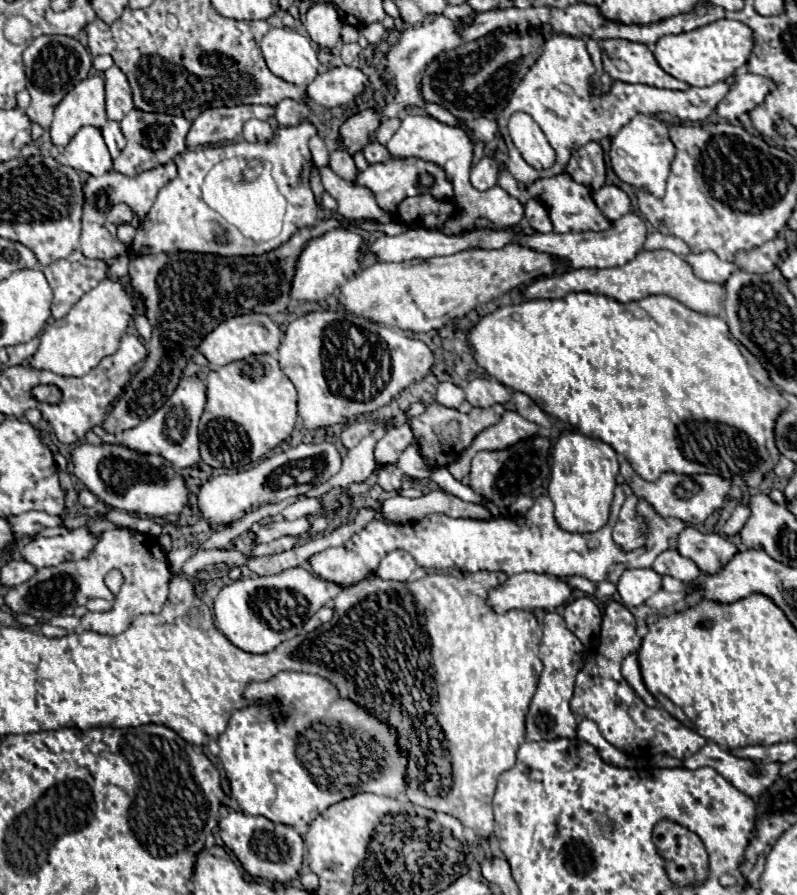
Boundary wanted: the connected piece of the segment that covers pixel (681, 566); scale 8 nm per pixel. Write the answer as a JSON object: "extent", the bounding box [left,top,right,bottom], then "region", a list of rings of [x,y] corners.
{"extent":[652,550,700,582],"region":[[[666,550],[662,552],[656,562],[652,564],[652,568],[660,574],[668,574],[668,576],[674,576],[678,580],[684,580],[684,582],[696,582],[700,578],[700,568],[696,566],[694,560],[682,556],[678,550]]]}

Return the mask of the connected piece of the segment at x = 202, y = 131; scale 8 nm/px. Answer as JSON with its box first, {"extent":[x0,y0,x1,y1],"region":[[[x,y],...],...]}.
{"extent":[186,106,274,148],"region":[[[232,106],[232,108],[208,108],[192,124],[186,142],[190,148],[202,144],[218,144],[238,140],[242,126],[252,120],[268,120],[274,116],[274,106]]]}

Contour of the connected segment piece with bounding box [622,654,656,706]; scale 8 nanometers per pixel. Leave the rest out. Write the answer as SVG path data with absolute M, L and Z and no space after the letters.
M628 654L628 656L622 660L622 676L626 678L626 682L634 688L634 692L636 692L648 706L656 706L654 696L646 690L646 686L644 686L644 682L642 682L636 654Z

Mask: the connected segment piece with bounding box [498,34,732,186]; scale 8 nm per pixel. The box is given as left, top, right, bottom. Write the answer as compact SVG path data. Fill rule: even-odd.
M556 34L544 42L542 58L528 70L528 74L524 76L520 86L514 90L508 106L504 108L504 112L500 112L500 118L498 118L500 134L504 136L506 146L510 150L512 174L516 176L516 180L520 180L520 184L528 186L530 182L534 182L538 178L550 178L550 176L560 174L566 168L568 158L572 156L572 152L576 148L588 144L590 140L598 142L602 138L612 138L624 124L628 124L628 120L632 120L640 112L648 114L648 116L668 112L682 120L702 122L716 110L718 102L732 88L732 84L722 82L722 84L716 84L710 88L688 88L686 92L678 92L678 90L652 88L646 84L626 84L626 82L616 80L612 84L610 92L594 94L590 88L592 76L594 76L594 64L586 52L586 42L582 38L574 38L568 34ZM514 112L530 114L536 120L536 124L544 130L550 146L556 150L554 166L550 166L546 170L536 170L530 164L526 164L526 160L522 158L522 154L518 152L518 148L514 146L514 142L510 140L510 134L508 134L508 118Z

